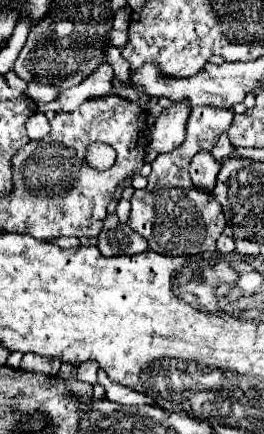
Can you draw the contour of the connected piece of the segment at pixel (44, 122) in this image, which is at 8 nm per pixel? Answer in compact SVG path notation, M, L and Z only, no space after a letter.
M36 111L28 123L26 123L26 129L28 129L28 137L30 139L42 139L44 135L50 133L50 125L48 125L48 119L42 111Z

